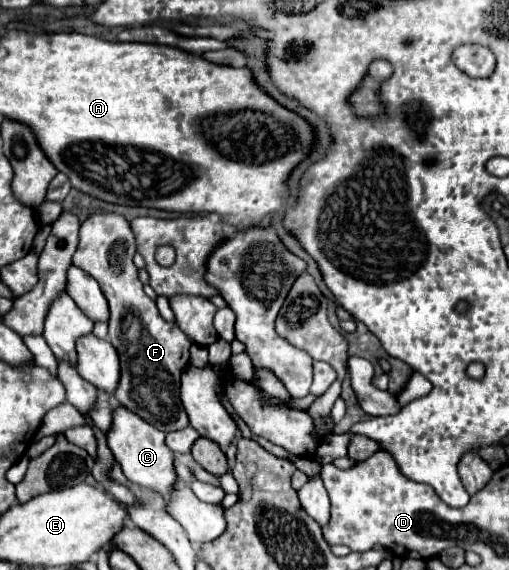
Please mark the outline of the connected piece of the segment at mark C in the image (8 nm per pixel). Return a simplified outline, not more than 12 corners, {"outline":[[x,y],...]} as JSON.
{"outline":[[117,405],[107,445],[129,481],[177,483],[165,433]]}

